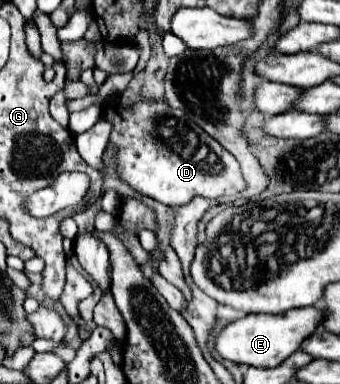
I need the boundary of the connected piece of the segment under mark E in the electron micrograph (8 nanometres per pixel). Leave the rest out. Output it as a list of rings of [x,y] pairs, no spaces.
[[[316,307],[290,309],[278,315],[244,315],[238,321],[228,323],[214,339],[214,349],[222,359],[244,363],[252,367],[278,367],[286,357],[300,349],[300,343],[316,331],[324,313]]]

